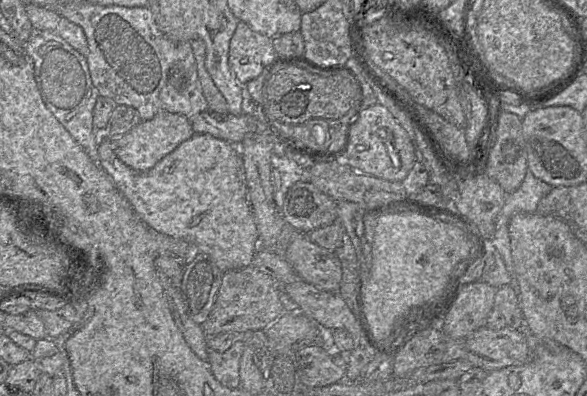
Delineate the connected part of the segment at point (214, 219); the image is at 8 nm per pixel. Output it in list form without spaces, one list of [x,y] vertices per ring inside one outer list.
[[[101,134],[97,148],[100,167],[149,228],[194,243],[199,252],[212,257],[222,273],[252,265],[254,254],[259,248],[259,237],[239,146],[209,134],[194,134],[147,171],[136,171],[125,165],[112,150],[107,135]]]

